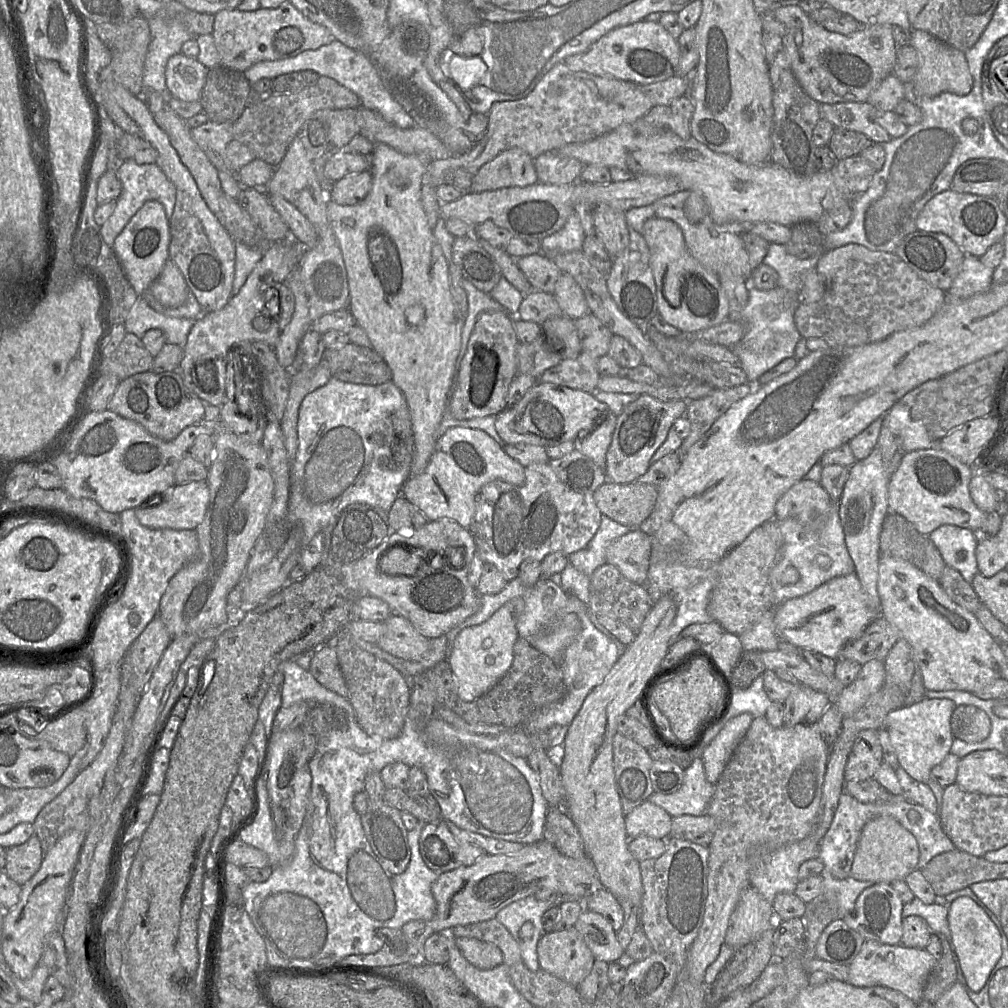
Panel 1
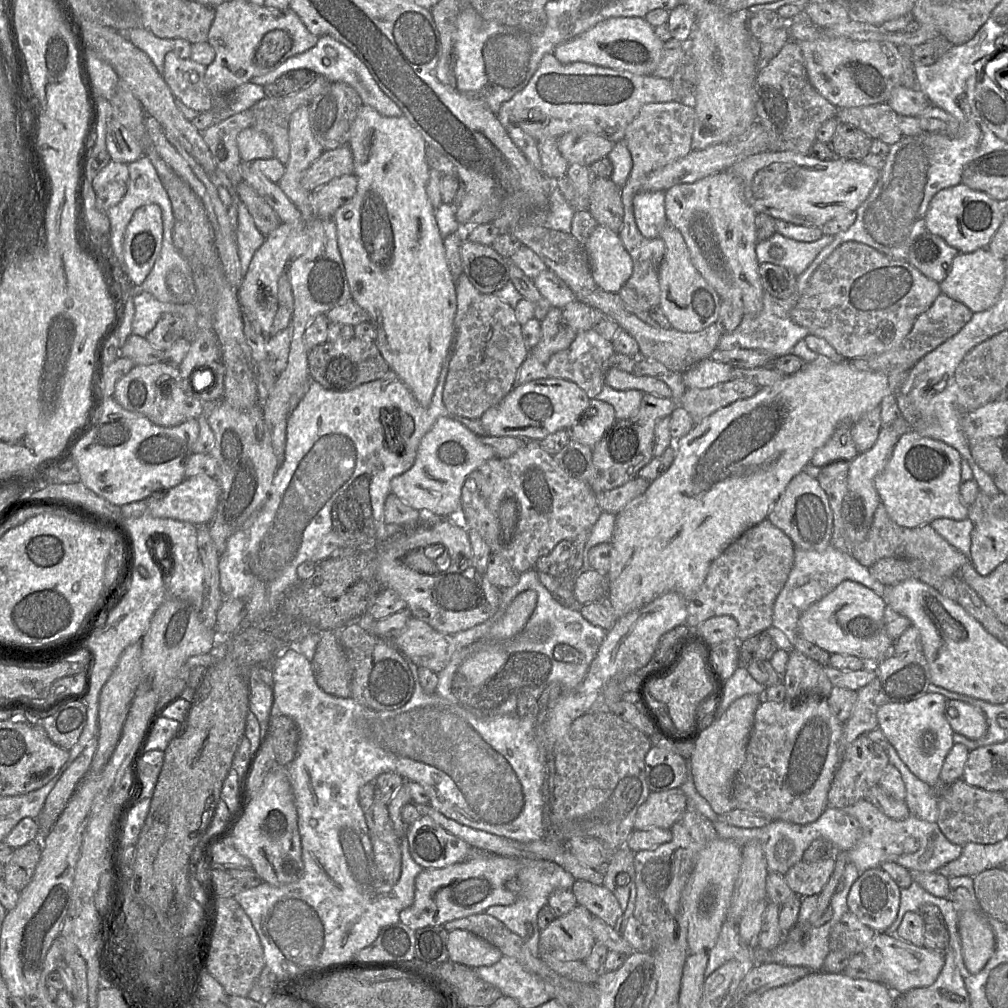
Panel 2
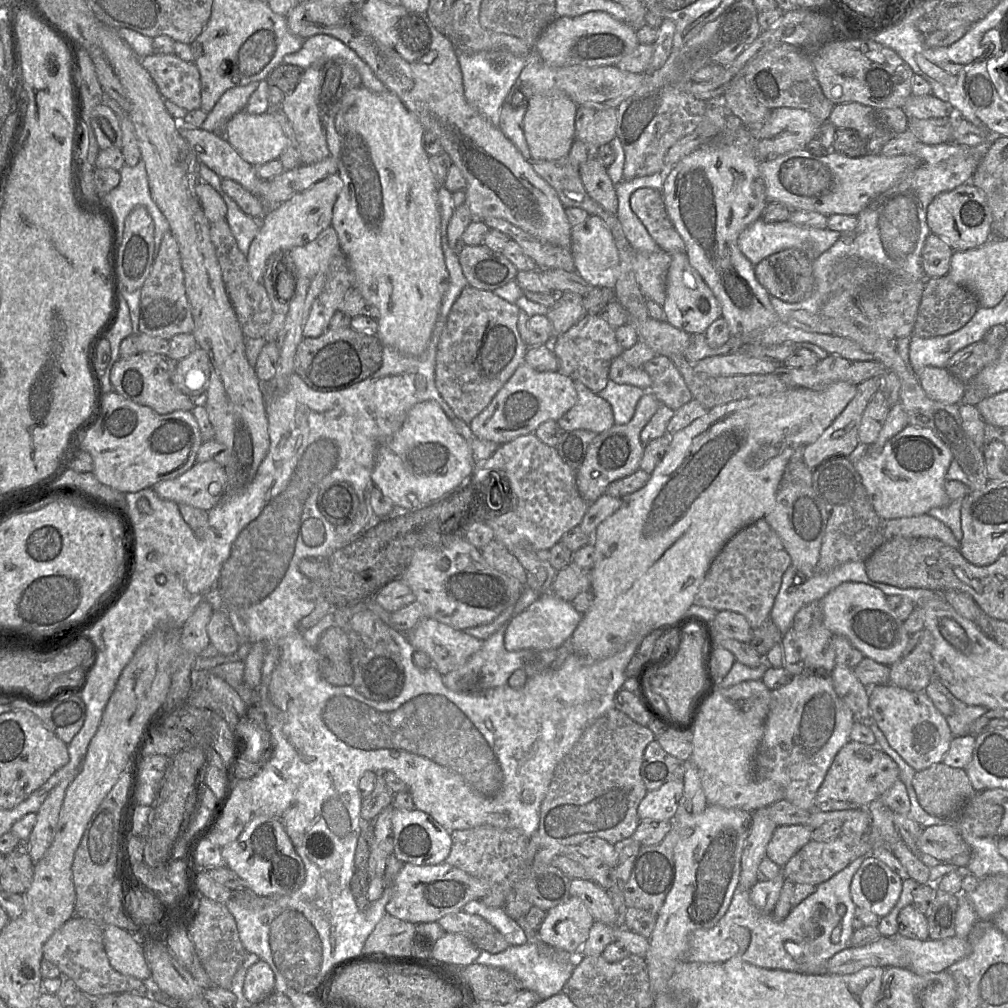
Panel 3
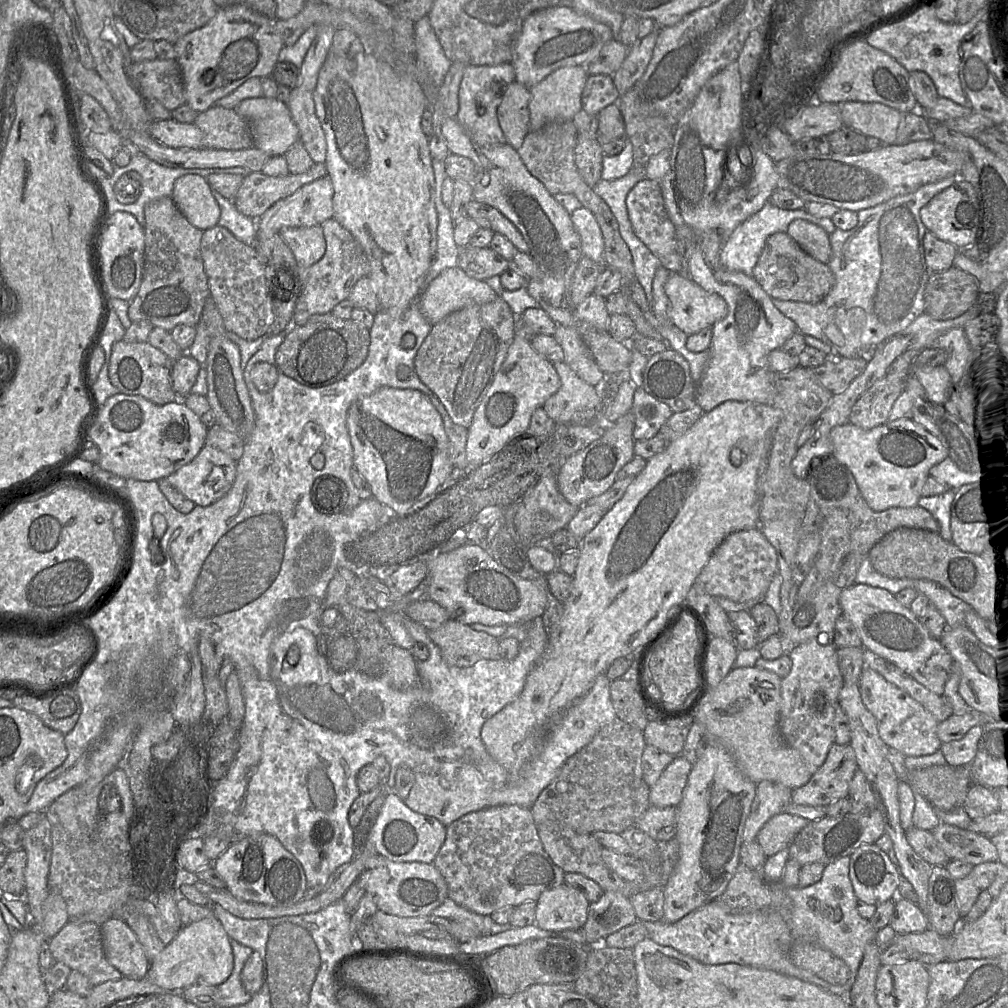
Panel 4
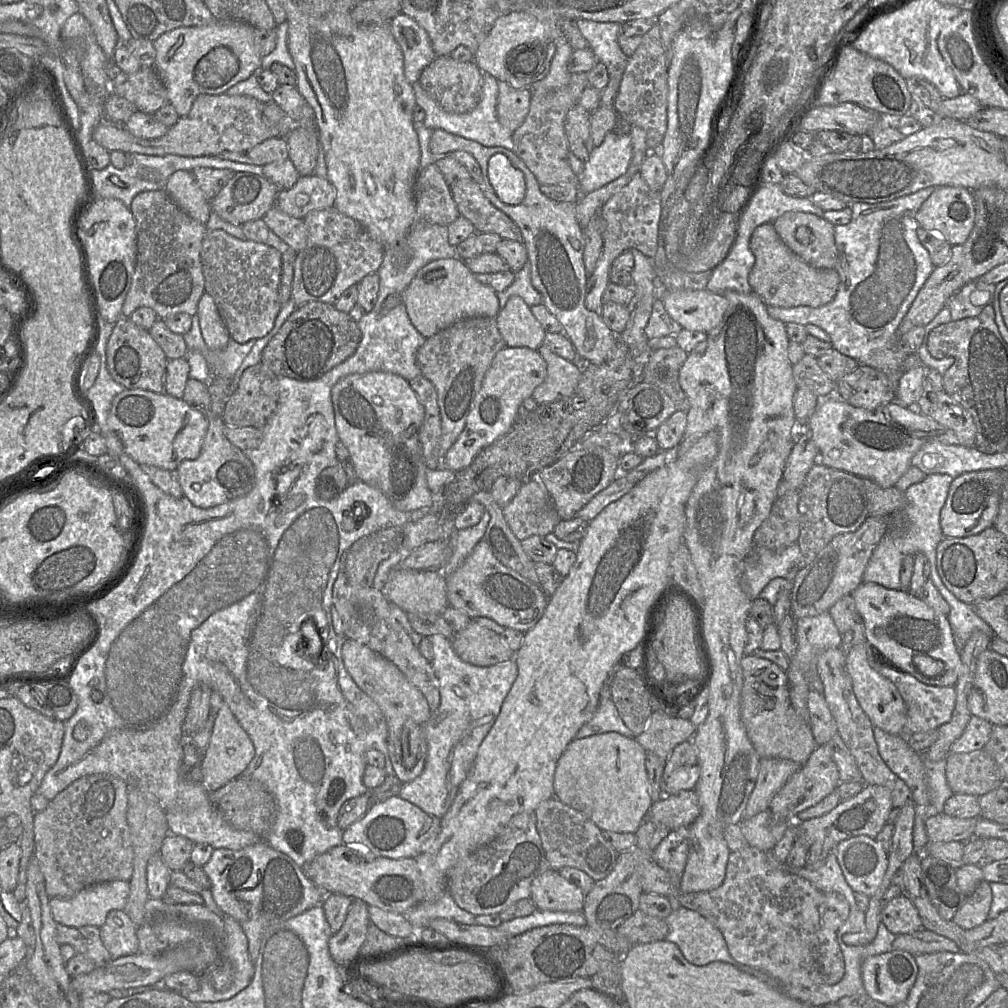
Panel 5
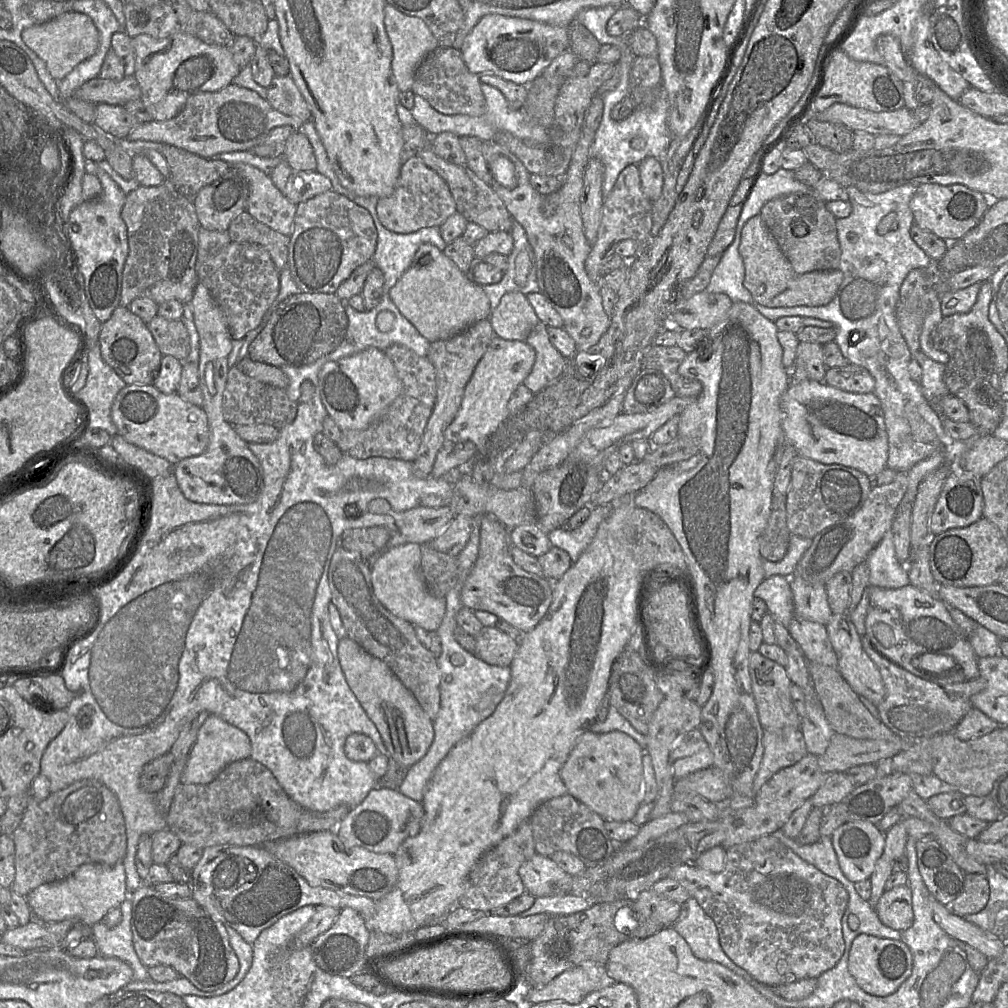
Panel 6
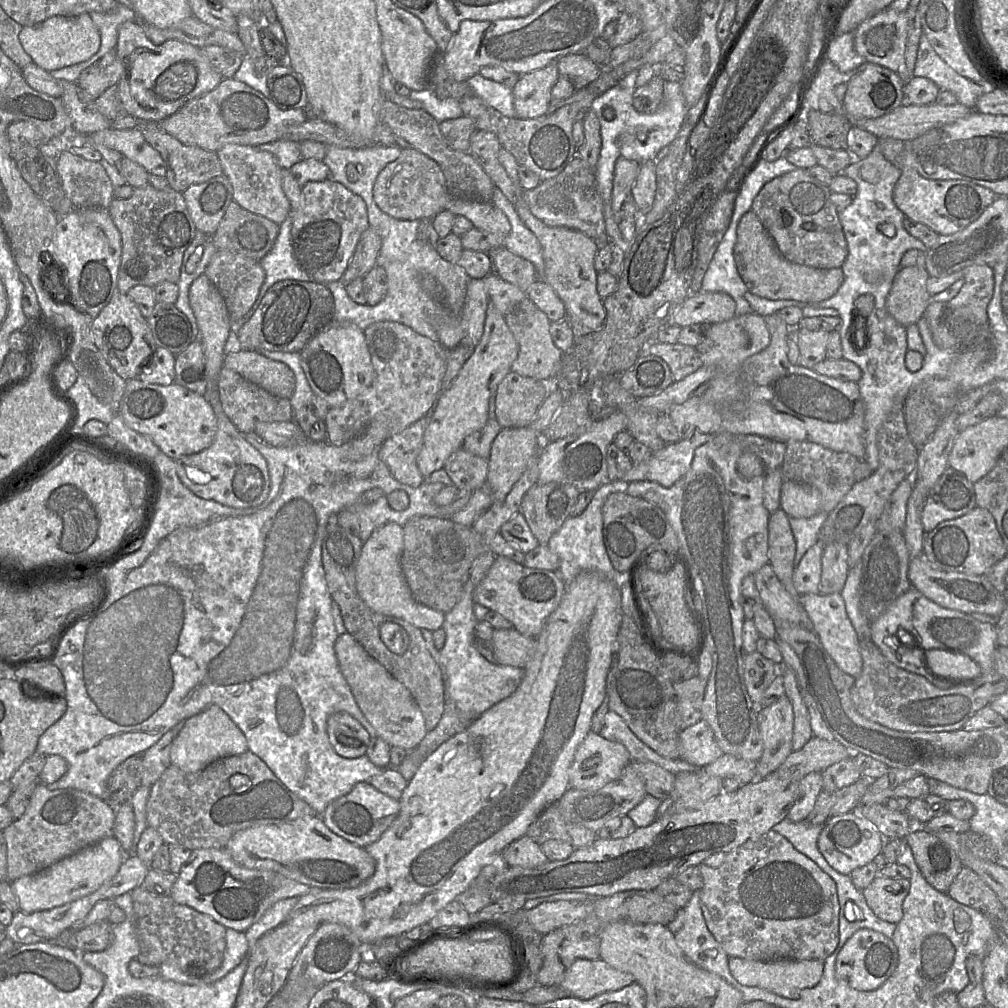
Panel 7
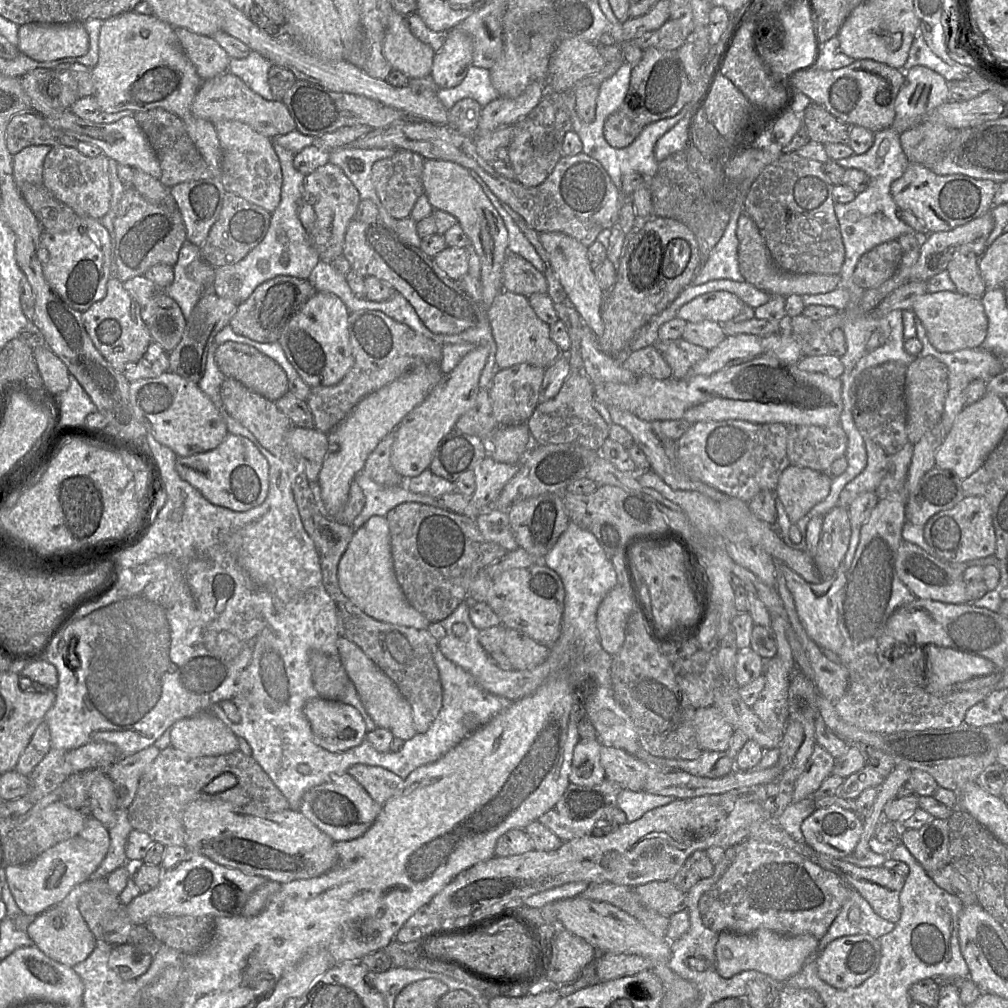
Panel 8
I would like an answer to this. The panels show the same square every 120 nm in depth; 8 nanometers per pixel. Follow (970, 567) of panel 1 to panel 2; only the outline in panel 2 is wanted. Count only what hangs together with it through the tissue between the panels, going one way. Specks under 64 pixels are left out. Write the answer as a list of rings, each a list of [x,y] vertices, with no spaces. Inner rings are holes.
[[[938,518],[930,523],[931,527],[951,546],[960,551],[971,561],[971,532],[974,528],[971,520],[957,521],[948,518]]]

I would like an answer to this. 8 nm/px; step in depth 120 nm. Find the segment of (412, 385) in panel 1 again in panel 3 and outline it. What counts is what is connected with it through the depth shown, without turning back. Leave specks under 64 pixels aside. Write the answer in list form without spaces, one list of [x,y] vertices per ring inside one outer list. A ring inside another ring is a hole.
[[[363,85],[348,91],[342,97],[342,99],[339,103],[339,106],[336,109],[336,112],[333,113],[332,115],[330,115],[329,117],[325,117],[324,122],[322,121],[322,125],[323,125],[323,128],[325,131],[330,156],[332,156],[336,160],[337,167],[338,167],[338,175],[340,176],[340,178],[343,181],[343,187],[334,204],[331,226],[335,229],[335,231],[338,234],[340,248],[343,251],[343,253],[345,254],[345,256],[347,257],[350,269],[353,273],[353,277],[354,277],[354,287],[353,288],[356,288],[367,302],[369,302],[370,304],[372,304],[379,310],[377,337],[380,340],[382,347],[388,346],[388,347],[391,347],[391,348],[397,350],[398,352],[400,352],[402,354],[406,354],[406,355],[410,355],[410,356],[420,356],[428,347],[435,324],[439,317],[443,298],[449,288],[449,273],[448,273],[448,270],[447,270],[447,267],[445,264],[444,254],[443,254],[442,245],[441,245],[441,230],[440,230],[441,218],[440,218],[440,212],[438,209],[439,186],[438,186],[438,184],[435,180],[434,174],[431,170],[429,156],[423,147],[424,129],[423,129],[422,125],[420,124],[420,122],[405,107],[405,105],[402,103],[402,101],[394,93],[390,92],[389,90],[386,90],[383,93],[375,93],[375,92],[372,92],[369,89],[365,88]]]

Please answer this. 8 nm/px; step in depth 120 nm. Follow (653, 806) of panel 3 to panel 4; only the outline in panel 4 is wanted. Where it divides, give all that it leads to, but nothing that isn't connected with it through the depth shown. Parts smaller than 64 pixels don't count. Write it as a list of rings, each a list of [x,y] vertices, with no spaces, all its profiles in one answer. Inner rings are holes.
[[[682,755],[674,756],[657,782],[650,787],[650,804],[656,807],[676,807],[681,801],[691,767],[692,764]]]

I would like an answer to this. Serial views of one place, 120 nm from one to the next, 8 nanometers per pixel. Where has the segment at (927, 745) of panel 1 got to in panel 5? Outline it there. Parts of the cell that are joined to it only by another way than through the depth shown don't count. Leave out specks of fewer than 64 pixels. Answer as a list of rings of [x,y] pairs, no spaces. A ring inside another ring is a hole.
[[[865,643],[854,646],[846,654],[846,666],[851,677],[856,698],[873,726],[896,736],[904,733],[907,720],[907,708],[897,687],[874,669],[868,661]]]

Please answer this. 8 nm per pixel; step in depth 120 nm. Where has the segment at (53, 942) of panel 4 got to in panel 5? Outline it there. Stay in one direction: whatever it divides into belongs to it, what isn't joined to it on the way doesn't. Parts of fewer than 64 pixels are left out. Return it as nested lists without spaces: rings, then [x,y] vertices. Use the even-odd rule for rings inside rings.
[[[57,924],[56,939],[59,945],[68,944],[76,954],[88,957],[95,967],[106,966],[112,960],[101,940],[100,929],[95,926],[68,927]]]

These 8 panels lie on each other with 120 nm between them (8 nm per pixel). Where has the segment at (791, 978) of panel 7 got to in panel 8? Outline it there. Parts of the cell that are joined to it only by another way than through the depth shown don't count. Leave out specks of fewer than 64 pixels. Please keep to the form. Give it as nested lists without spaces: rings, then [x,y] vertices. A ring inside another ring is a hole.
[[[758,930],[750,934],[720,932],[715,946],[716,970],[724,978],[731,978],[746,970],[754,970],[786,982],[801,971],[804,964],[815,959],[818,940],[810,934],[798,936],[781,935],[769,930]]]

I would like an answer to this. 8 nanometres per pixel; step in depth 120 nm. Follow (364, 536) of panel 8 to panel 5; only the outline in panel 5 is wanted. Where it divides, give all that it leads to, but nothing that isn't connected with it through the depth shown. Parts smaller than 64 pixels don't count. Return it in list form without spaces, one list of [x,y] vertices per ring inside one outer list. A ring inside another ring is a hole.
[[[393,569],[382,592],[406,613],[441,616],[449,606],[440,570]]]

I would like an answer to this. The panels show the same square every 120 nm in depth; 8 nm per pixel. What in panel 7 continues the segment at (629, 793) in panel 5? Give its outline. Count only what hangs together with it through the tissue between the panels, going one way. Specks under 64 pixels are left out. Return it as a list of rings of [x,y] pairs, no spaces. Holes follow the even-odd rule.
[[[589,731],[569,768],[569,787],[596,790],[620,777],[632,758],[626,747]]]

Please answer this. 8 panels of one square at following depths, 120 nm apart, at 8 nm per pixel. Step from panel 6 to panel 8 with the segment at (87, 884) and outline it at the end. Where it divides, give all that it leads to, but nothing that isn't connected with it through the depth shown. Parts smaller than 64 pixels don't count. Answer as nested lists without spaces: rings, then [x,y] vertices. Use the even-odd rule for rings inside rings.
[[[88,815],[84,828],[76,836],[57,843],[27,864],[7,866],[6,881],[22,914],[36,916],[63,901],[73,888],[90,879],[109,847],[108,828]]]

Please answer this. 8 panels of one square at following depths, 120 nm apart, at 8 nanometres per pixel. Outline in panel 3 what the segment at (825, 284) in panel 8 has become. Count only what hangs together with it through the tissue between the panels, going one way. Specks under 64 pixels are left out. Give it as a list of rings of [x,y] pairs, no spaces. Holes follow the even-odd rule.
[[[785,249],[759,262],[755,275],[770,295],[787,303],[797,303],[814,291],[813,260],[800,250]]]

